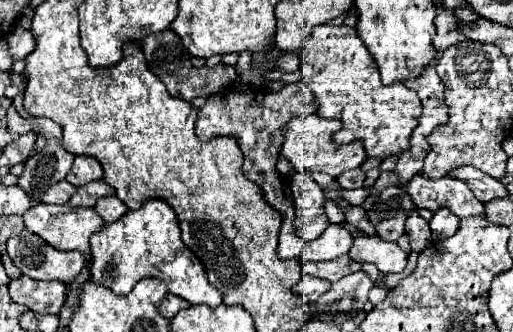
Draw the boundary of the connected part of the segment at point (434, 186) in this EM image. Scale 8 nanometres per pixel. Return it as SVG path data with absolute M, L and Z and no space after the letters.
M418 174L408 182L408 192L412 194L412 200L418 208L434 212L444 206L452 210L458 218L484 214L484 204L472 194L472 190L468 190L464 182L450 176L430 180Z

